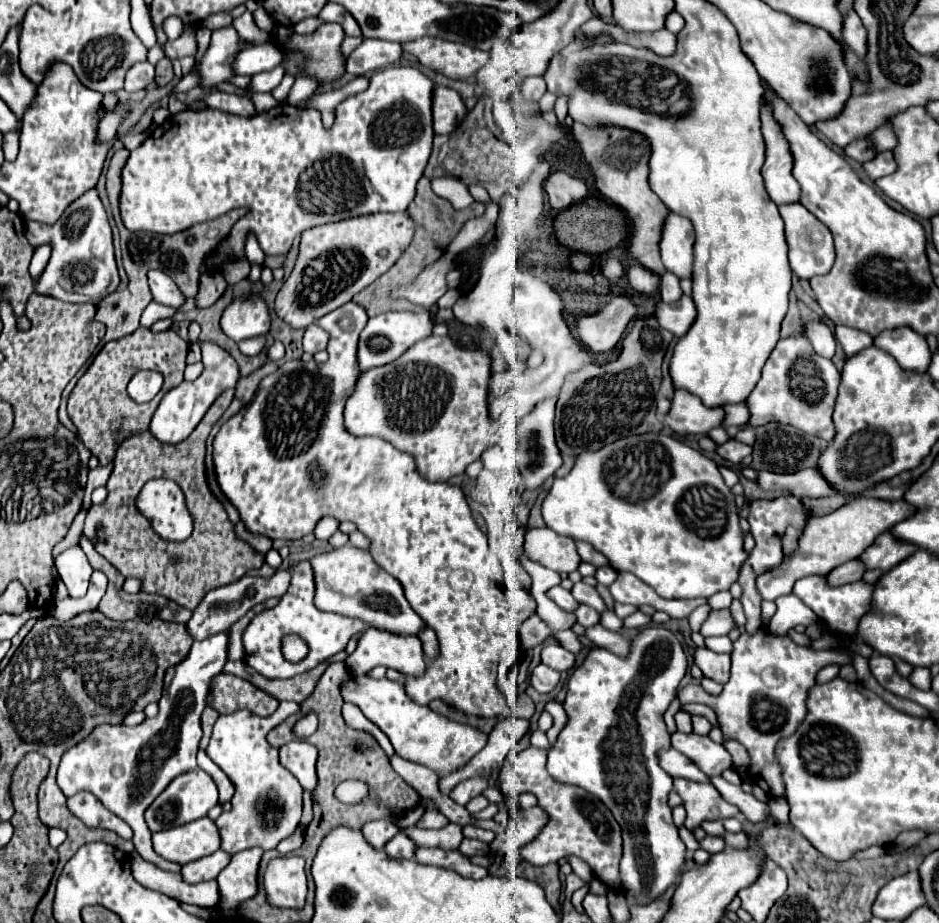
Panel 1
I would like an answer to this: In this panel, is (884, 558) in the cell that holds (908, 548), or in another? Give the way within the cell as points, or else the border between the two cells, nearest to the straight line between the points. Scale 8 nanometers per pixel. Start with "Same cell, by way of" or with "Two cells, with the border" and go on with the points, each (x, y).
Same cell, by way of (896, 554)

